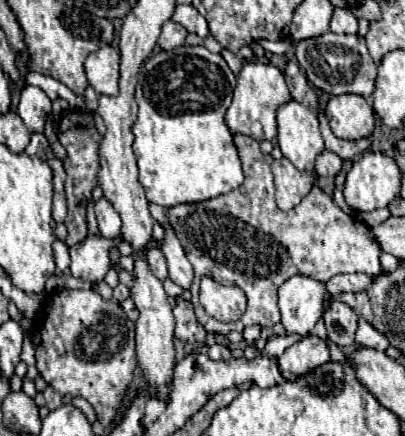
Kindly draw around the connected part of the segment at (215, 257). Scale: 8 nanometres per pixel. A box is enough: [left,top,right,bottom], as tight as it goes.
[167,135,381,333]

